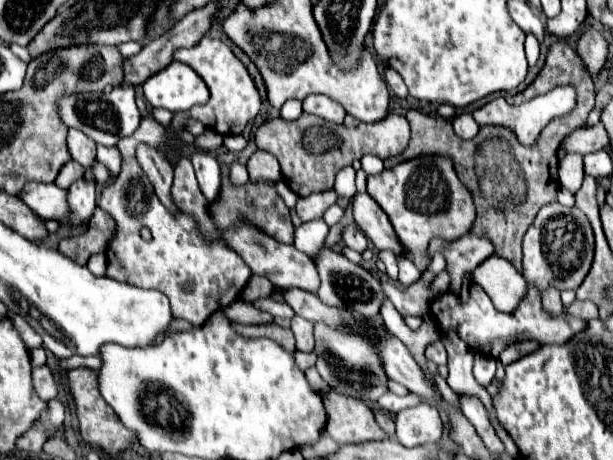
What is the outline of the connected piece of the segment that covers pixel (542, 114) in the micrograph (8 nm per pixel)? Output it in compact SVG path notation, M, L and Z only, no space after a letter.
M558 86L542 96L536 96L528 102L522 102L520 106L512 106L508 104L504 98L494 98L492 102L484 104L482 108L478 108L474 112L474 120L484 126L484 124L492 124L492 126L502 126L502 128L510 128L510 132L514 132L514 136L518 138L520 144L524 146L534 146L542 134L542 130L548 126L550 120L554 118L562 118L568 116L574 110L576 104L576 88L574 86Z

